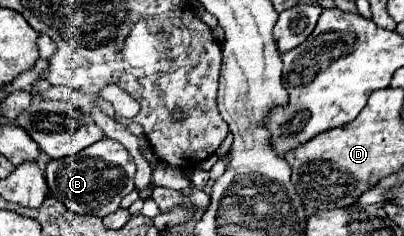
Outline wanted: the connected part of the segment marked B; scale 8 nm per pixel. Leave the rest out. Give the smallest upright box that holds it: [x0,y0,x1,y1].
[46,136,136,218]

